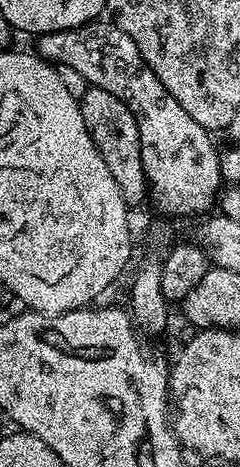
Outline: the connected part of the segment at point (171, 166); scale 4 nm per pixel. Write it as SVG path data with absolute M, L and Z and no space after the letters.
M91 21L82 27L37 36L38 58L51 65L76 69L76 73L80 73L80 77L89 86L108 89L112 97L120 97L120 101L128 105L140 133L140 157L146 174L149 202L154 202L166 215L205 216L215 206L224 183L220 173L220 151L219 148L214 148L214 143L210 140L213 139L211 132L196 125L196 121L192 121L192 117L188 117L188 113L180 109L180 101L176 101L176 97L172 97L172 93L168 93L168 89L160 85L156 73L148 69L140 49L136 49L136 41L132 41L132 37L128 37L128 33L124 33L124 29L117 27L113 21L102 22Z

